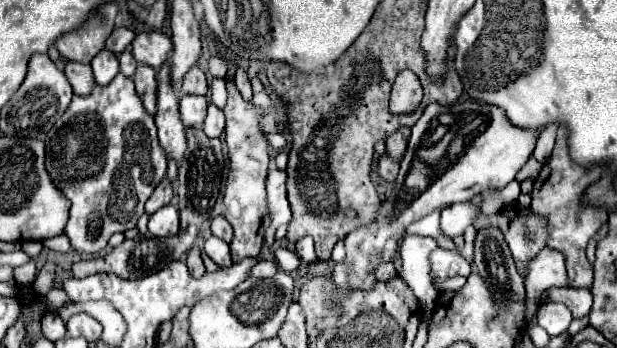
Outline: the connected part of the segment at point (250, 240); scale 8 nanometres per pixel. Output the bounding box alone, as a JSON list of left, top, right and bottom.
[224,81,270,263]

